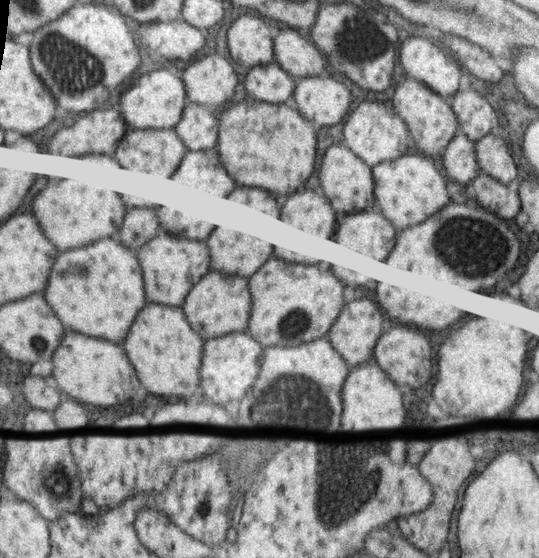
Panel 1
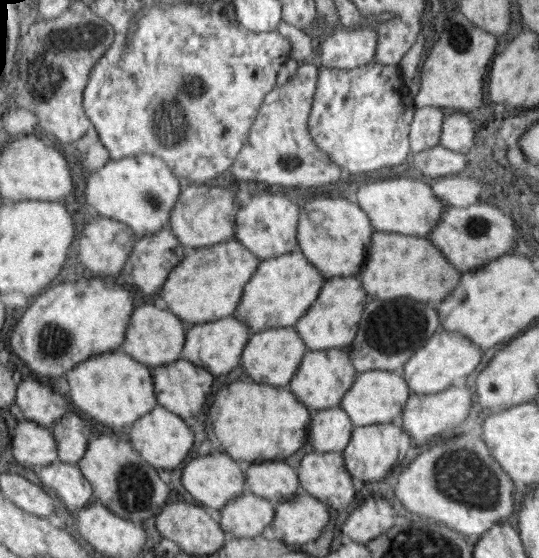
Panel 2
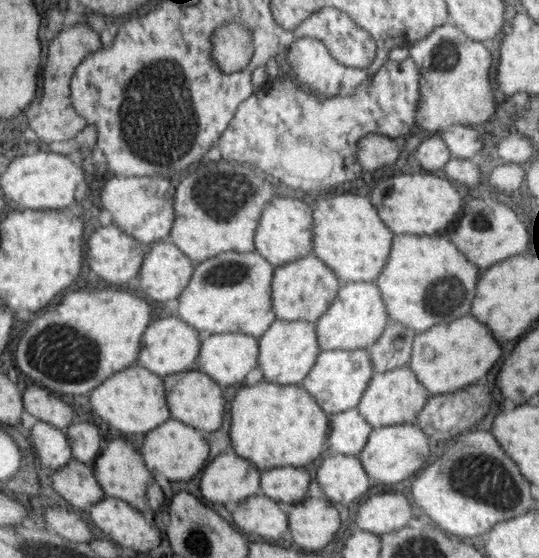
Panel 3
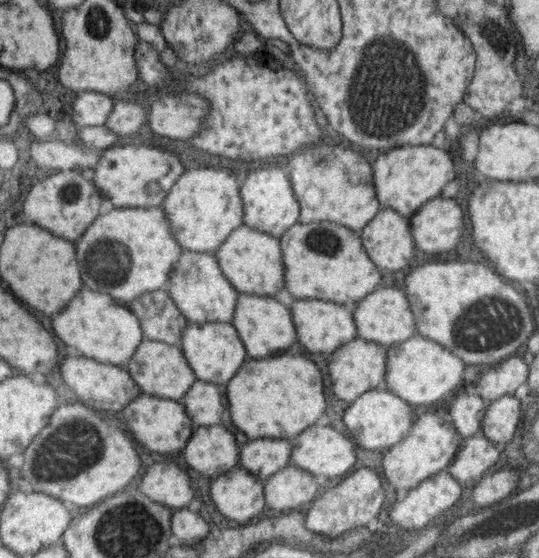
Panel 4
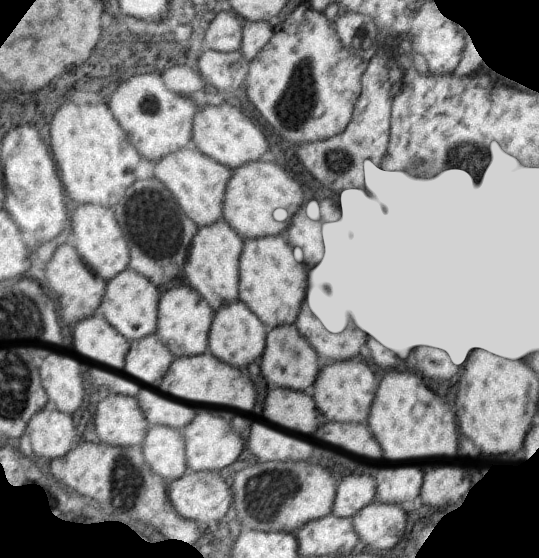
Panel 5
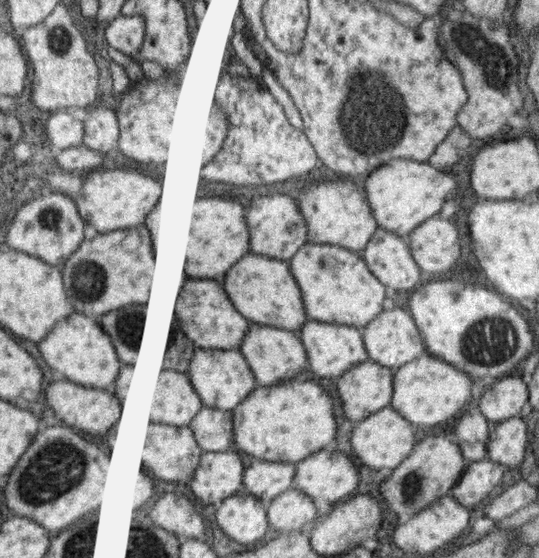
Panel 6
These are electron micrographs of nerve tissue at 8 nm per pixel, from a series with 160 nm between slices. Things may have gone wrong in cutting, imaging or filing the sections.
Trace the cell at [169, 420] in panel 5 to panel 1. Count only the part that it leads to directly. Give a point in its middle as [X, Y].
[271, 83]

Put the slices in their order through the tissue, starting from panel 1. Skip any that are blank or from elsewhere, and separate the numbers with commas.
1, 3, 4, 6, 2, 5

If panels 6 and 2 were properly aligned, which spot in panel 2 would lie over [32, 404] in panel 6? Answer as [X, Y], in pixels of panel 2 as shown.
[494, 407]

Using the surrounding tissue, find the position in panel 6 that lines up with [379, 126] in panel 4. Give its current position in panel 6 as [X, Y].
[366, 144]

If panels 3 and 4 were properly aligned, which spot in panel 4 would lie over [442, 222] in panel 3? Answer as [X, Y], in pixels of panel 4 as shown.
[103, 191]

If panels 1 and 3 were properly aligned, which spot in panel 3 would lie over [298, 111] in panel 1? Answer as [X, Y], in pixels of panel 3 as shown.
[257, 460]

